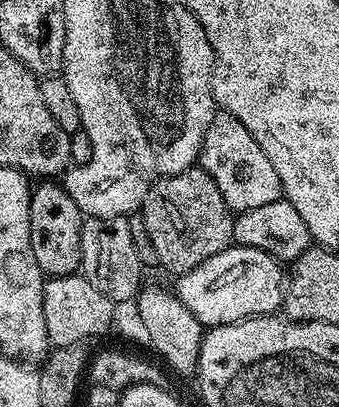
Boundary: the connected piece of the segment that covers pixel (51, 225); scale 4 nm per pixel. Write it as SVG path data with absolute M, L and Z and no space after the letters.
M42 181L30 193L30 244L43 276L73 275L82 261L80 237L84 216L61 182Z

